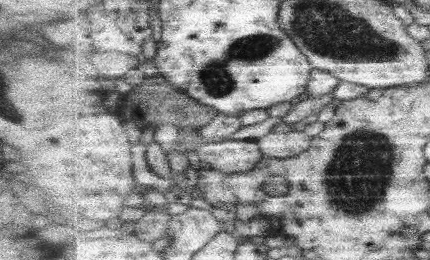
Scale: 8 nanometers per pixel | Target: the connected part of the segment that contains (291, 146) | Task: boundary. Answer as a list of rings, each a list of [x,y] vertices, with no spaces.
[[[291,130],[286,133],[272,132],[257,142],[265,156],[288,159],[307,152],[313,144],[313,137],[303,131]]]

